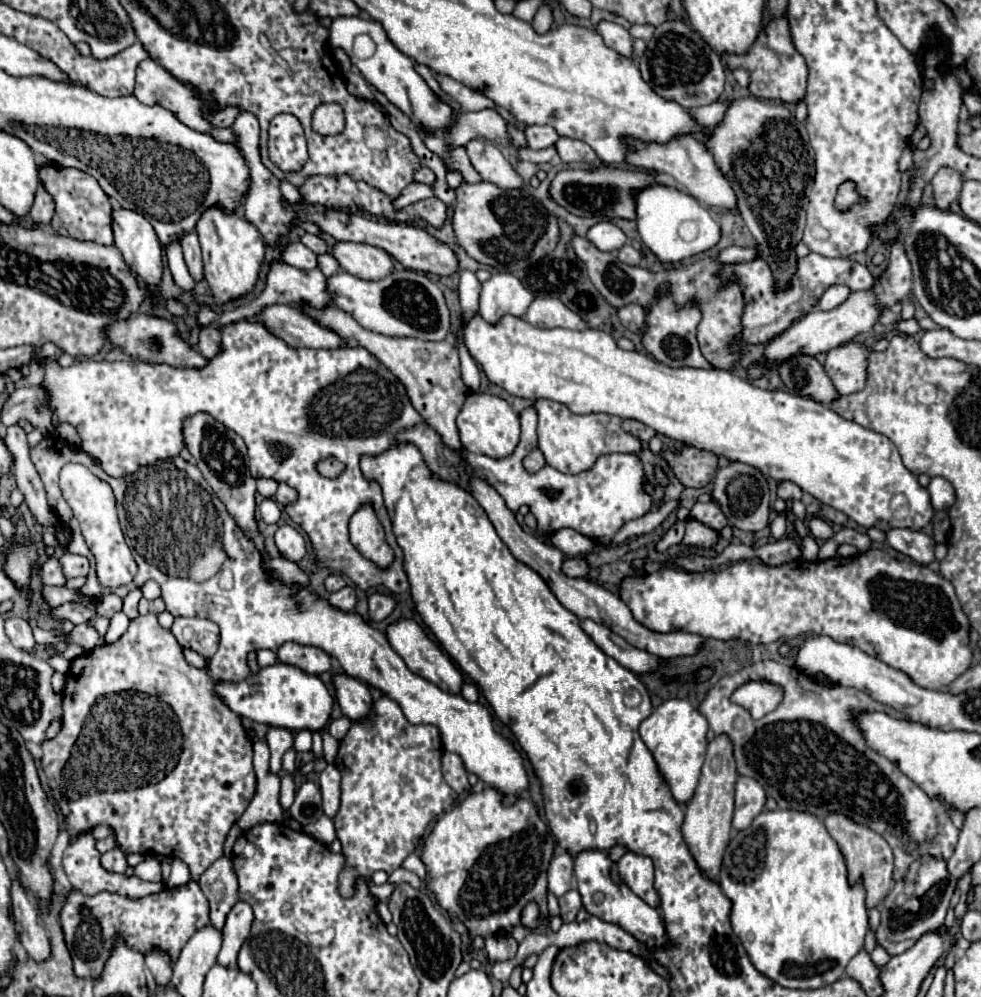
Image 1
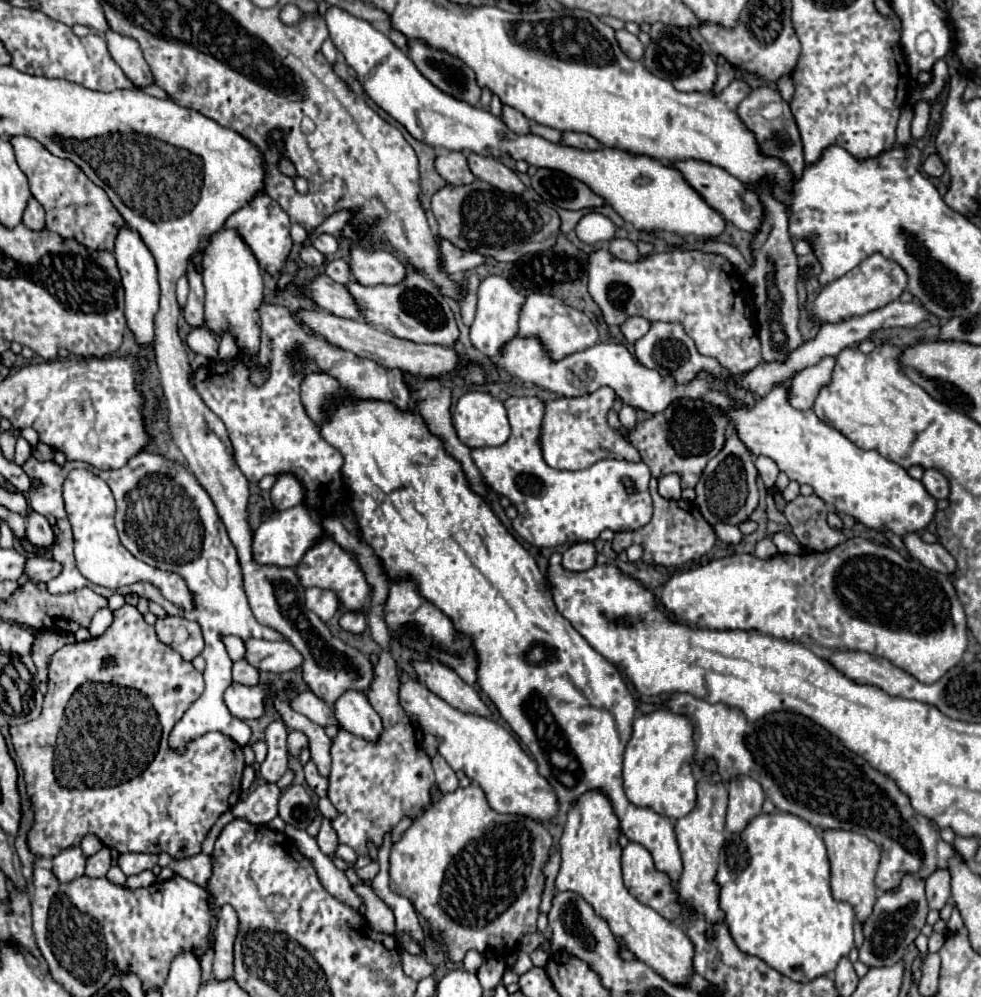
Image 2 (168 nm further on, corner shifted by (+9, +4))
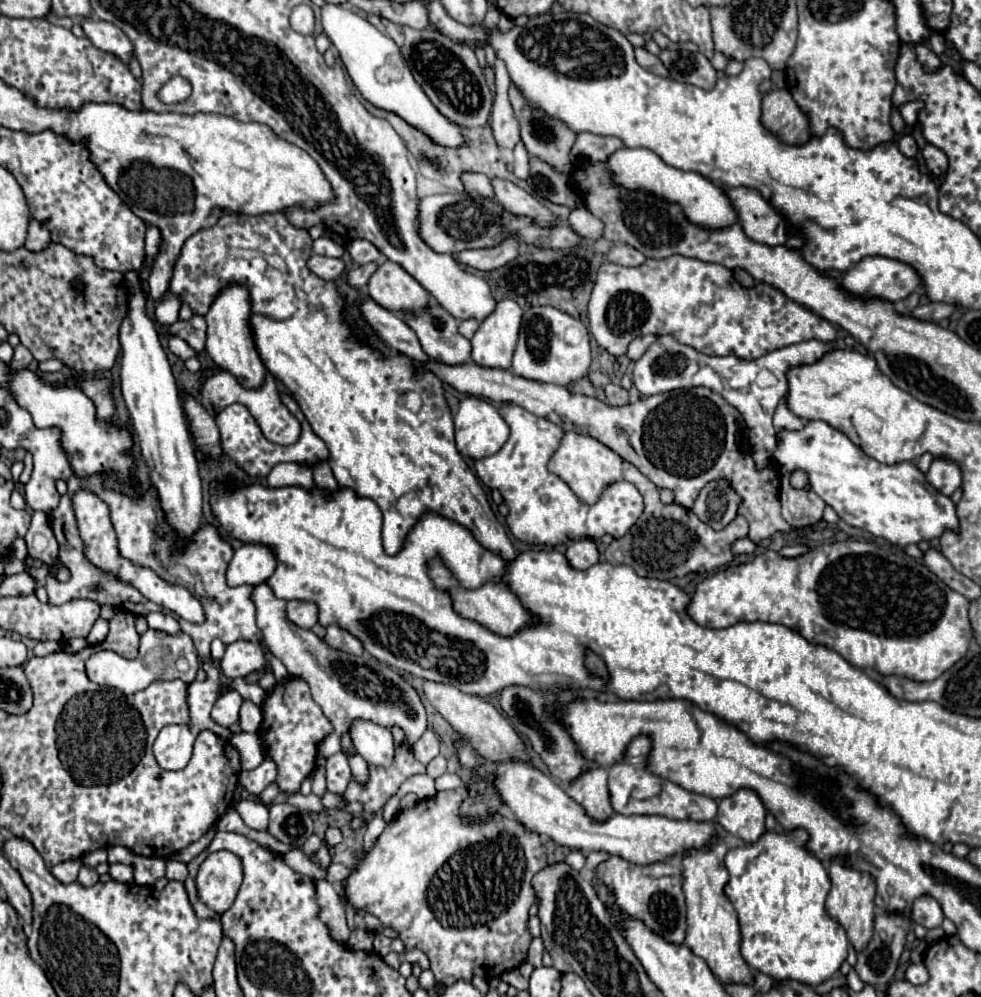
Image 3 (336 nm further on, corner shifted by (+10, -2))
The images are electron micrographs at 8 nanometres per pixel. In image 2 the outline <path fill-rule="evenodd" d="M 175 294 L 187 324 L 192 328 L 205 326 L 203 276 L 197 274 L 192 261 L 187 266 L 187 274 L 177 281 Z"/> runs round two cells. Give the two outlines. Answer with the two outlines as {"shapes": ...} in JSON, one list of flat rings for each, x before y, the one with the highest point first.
{"shapes":[[[192,261,187,266,186,276,189,280,189,296,187,303,182,309,185,321,192,328,205,326,205,288,203,286,203,276,197,274]],[[186,275,179,278,177,281,177,288,175,288,175,294,177,297,178,305,180,309,187,303,187,298,189,296,189,280]]]}

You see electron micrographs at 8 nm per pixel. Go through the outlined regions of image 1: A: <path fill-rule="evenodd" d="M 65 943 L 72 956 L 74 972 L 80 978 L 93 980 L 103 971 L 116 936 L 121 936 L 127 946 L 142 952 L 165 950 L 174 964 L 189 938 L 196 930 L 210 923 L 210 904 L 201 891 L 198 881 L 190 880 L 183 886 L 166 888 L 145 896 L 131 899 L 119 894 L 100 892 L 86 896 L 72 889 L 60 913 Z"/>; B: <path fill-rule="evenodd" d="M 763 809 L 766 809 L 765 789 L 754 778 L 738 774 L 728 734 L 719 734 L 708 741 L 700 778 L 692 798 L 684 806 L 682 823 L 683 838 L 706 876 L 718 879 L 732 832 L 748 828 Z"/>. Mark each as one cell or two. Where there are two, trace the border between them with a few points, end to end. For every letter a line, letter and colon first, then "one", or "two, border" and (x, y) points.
A: one
B: two, border (740, 775), (733, 786), (733, 813), (731, 819), (733, 831)

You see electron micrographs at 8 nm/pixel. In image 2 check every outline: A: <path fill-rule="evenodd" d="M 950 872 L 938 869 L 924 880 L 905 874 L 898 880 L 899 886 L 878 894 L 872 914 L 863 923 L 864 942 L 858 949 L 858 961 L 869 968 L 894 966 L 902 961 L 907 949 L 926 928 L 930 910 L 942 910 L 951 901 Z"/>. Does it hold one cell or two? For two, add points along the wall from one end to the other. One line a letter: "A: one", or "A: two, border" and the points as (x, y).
A: two, border (924, 880), (925, 900), (928, 903), (929, 910)

